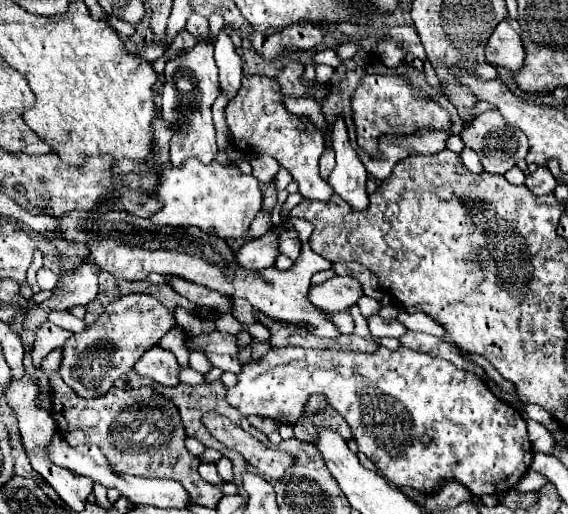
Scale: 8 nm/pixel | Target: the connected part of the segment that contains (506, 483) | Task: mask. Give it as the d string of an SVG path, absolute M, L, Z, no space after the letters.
M272 347L258 363L246 363L242 367L236 387L228 389L228 403L246 417L260 415L284 425L294 425L306 413L306 401L312 393L326 395L328 405L350 425L358 451L394 485L436 493L444 481L458 481L472 495L498 495L512 489L532 463L526 421L512 405L500 401L474 373L454 367L450 361L404 347L396 351L380 347L374 355L334 349Z

